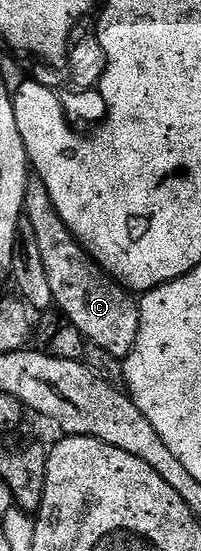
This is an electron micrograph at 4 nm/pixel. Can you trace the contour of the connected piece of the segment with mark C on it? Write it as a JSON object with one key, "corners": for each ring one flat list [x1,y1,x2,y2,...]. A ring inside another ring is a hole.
{"corners":[[36,175,30,178,24,203,24,215,28,223,32,223,57,312,76,326,89,344,102,347,113,357,126,358,133,351,140,331,138,301,86,254,72,231,68,231,64,219,60,219,52,203,52,195,48,195,48,187,44,187]]}

